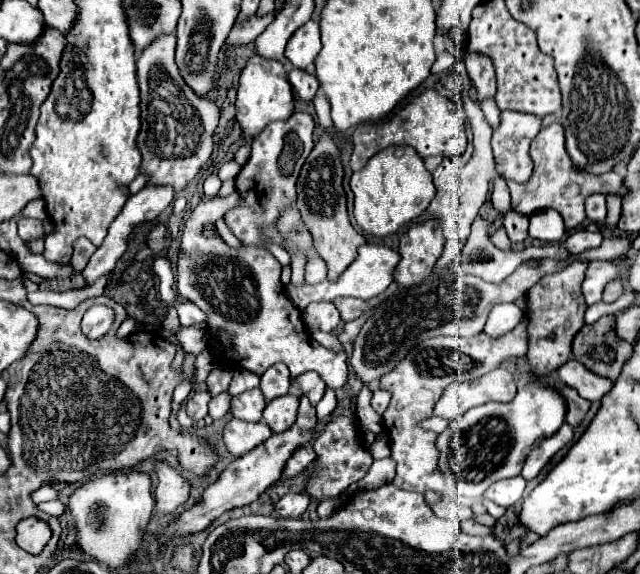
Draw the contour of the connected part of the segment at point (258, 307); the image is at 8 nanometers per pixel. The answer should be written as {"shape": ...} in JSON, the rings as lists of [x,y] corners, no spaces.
{"shape":[[[235,190],[225,198],[215,197],[211,201],[200,202],[191,211],[191,219],[185,221],[181,235],[181,249],[177,253],[177,295],[205,311],[209,347],[223,359],[229,359],[229,365],[261,375],[267,367],[285,363],[291,371],[291,379],[297,379],[307,371],[317,371],[327,387],[333,387],[335,391],[345,387],[349,379],[345,353],[335,355],[317,341],[311,341],[301,319],[301,311],[287,299],[287,291],[279,279],[279,261],[263,247],[239,245],[235,249],[229,247],[221,235],[205,237],[205,225],[215,225],[215,221],[223,219],[227,211],[238,206],[239,201],[240,195]]]}

